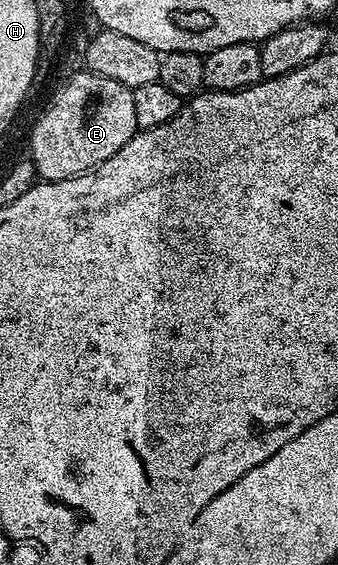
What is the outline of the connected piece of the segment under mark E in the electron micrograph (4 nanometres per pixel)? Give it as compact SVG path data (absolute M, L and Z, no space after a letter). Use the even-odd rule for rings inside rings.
M81 69L55 109L45 109L32 126L32 151L30 157L35 177L46 182L70 180L101 166L138 129L134 116L134 96L129 86L123 86L110 76L98 76L91 70Z

